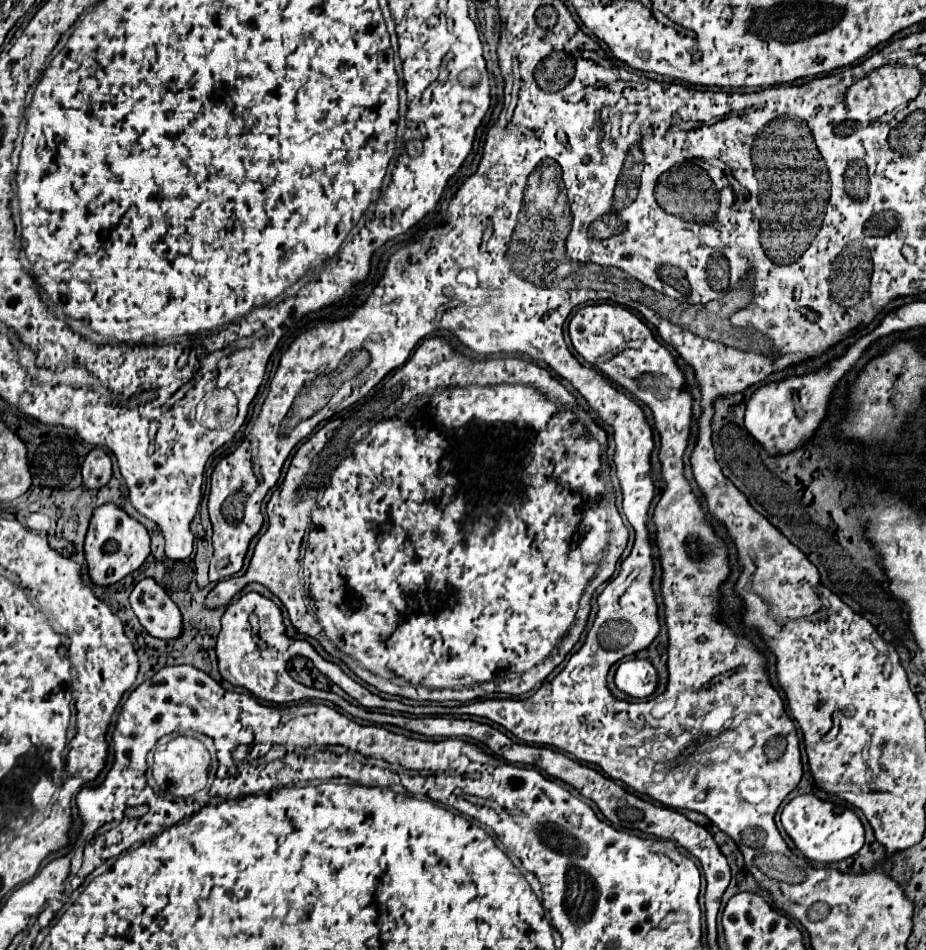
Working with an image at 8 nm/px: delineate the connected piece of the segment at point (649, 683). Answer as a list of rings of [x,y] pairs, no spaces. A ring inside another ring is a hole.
[[[628,660],[616,670],[614,682],[630,698],[648,698],[656,690],[658,674],[648,660]]]

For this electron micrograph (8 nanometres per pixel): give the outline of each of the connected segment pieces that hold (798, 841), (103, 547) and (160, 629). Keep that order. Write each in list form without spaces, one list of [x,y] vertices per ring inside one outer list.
[[[812,794],[792,798],[782,810],[782,826],[796,848],[814,864],[834,864],[854,856],[864,846],[864,828],[852,808],[820,800]]]
[[[104,504],[94,510],[90,528],[84,540],[84,558],[88,564],[90,580],[98,586],[110,586],[120,582],[130,572],[138,570],[146,556],[150,554],[150,536],[148,530],[130,518],[122,508],[114,504]]]
[[[144,578],[134,586],[130,604],[140,624],[152,636],[171,640],[182,632],[182,616],[178,606],[154,578]]]

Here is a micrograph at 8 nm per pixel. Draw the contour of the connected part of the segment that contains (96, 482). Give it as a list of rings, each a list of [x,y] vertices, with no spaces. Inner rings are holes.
[[[94,448],[86,454],[82,462],[82,480],[88,490],[98,490],[106,486],[112,478],[112,460],[102,448]]]

